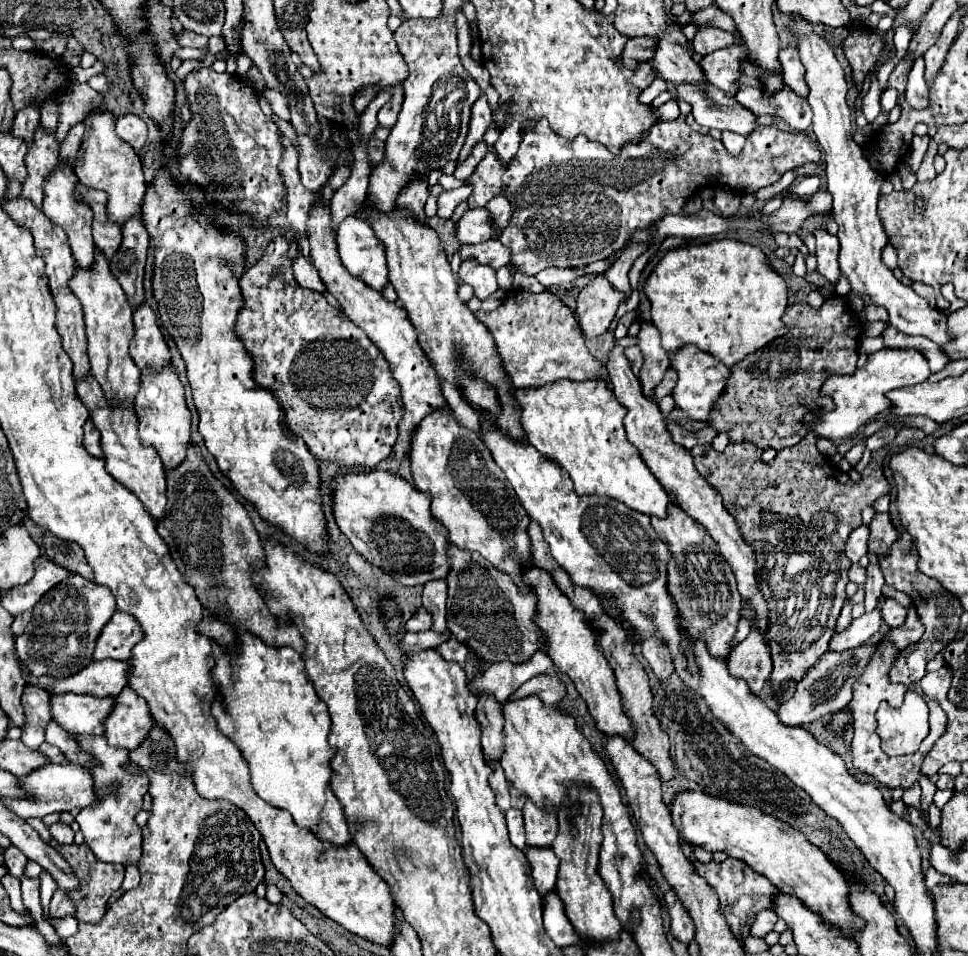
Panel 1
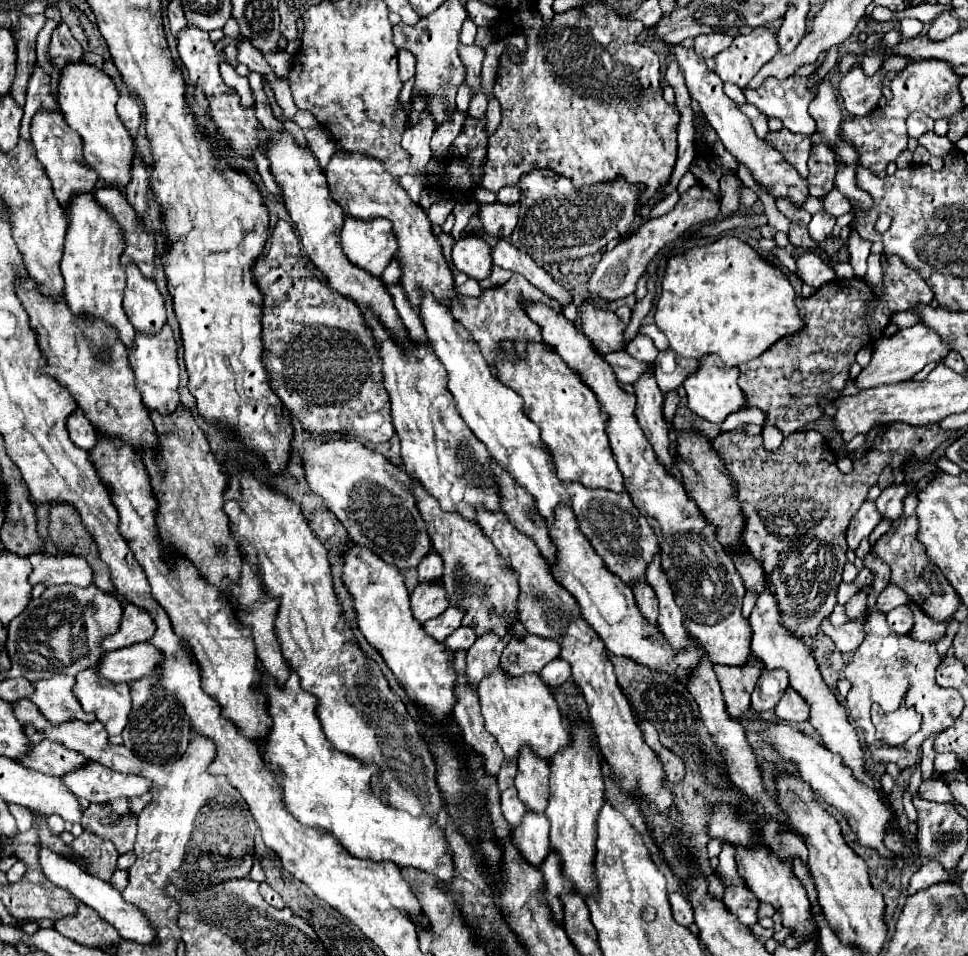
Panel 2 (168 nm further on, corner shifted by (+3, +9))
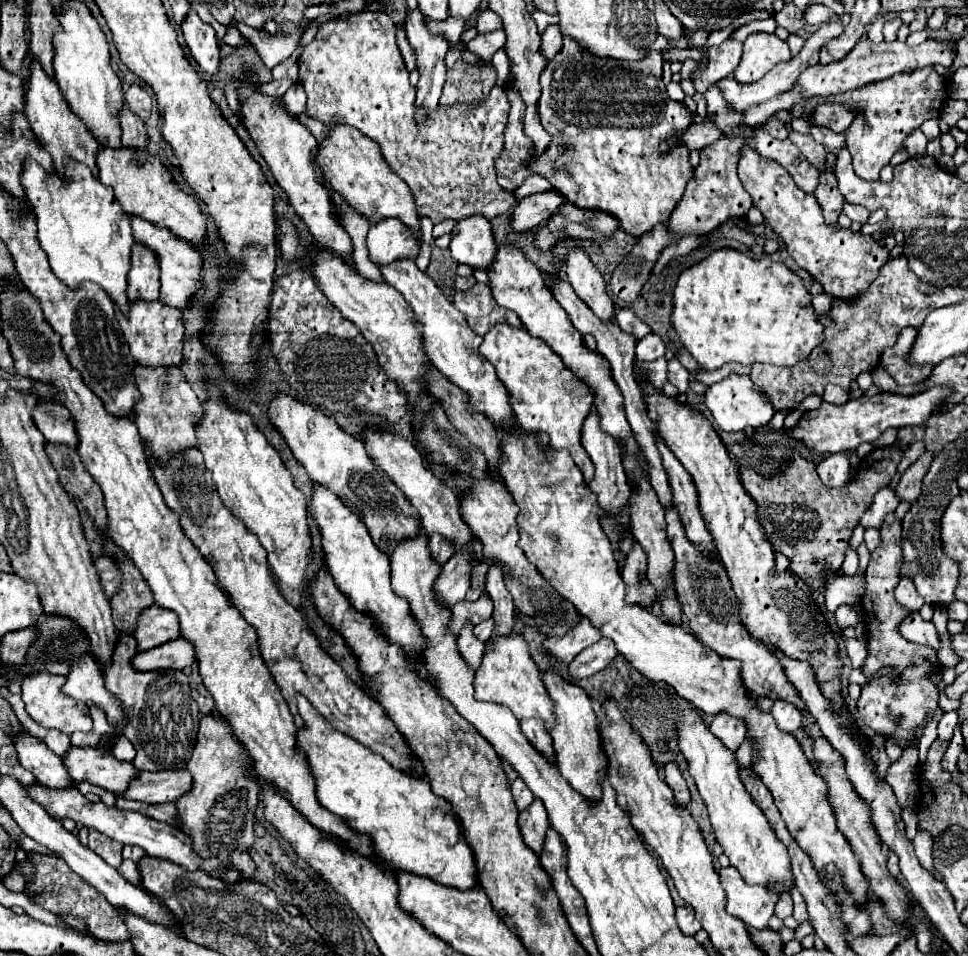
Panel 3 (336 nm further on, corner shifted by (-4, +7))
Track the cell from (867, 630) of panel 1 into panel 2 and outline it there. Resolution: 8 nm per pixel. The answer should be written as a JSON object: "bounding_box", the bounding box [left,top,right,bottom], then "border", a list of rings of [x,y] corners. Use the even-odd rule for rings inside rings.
{"bounding_box":[878,584,912,612],"border":[[[888,584],[882,590],[882,594],[878,596],[878,608],[882,612],[890,612],[890,610],[894,610],[898,606],[904,606],[904,604],[910,604],[910,602],[912,602],[912,598],[902,588],[898,588],[894,584]]]}

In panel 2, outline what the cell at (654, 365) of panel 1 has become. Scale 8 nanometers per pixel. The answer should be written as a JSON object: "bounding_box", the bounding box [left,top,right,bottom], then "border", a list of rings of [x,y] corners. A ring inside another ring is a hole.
{"bounding_box":[634,372,672,472],"border":[[[646,372],[646,376],[642,376],[642,380],[638,380],[638,384],[634,384],[636,388],[636,418],[640,428],[644,430],[648,442],[654,448],[654,454],[658,456],[658,462],[672,472],[672,452],[670,452],[670,434],[668,434],[668,422],[662,416],[662,404],[664,404],[664,394],[660,392],[654,374]]]}

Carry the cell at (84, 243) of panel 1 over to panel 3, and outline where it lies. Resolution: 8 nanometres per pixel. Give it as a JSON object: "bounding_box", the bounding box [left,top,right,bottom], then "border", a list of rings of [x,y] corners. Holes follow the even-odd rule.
{"bounding_box":[25,62,99,182],"border":[[[31,62],[31,74],[29,74],[29,88],[25,90],[25,116],[31,124],[33,134],[37,136],[37,140],[41,142],[41,146],[51,154],[53,162],[55,162],[55,170],[59,174],[59,178],[63,182],[67,182],[65,176],[65,158],[71,158],[75,162],[83,162],[91,168],[93,176],[99,178],[99,170],[97,170],[97,154],[99,154],[99,142],[93,138],[93,134],[89,134],[89,130],[85,130],[85,124],[69,110],[65,98],[61,96],[61,90],[57,86],[57,82],[53,78],[49,78],[39,64]]]}

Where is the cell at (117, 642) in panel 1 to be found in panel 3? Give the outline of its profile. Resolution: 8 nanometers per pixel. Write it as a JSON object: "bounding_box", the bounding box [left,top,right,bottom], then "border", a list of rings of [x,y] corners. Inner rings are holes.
{"bounding_box":[133,604,179,652],"border":[[[157,604],[149,606],[139,614],[133,636],[137,640],[137,652],[145,652],[169,640],[175,640],[179,636],[177,614]]]}

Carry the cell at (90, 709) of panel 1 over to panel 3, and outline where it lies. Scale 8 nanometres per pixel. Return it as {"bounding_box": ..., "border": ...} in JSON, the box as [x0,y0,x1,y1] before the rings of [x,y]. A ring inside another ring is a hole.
{"bounding_box":[23,672,93,734],"border":[[[39,672],[35,676],[23,678],[23,702],[27,714],[39,722],[45,728],[55,728],[61,730],[63,734],[73,734],[77,730],[89,732],[93,728],[93,720],[89,716],[89,710],[83,702],[77,702],[61,692],[61,686],[65,684],[65,676],[49,674],[49,672]]]}

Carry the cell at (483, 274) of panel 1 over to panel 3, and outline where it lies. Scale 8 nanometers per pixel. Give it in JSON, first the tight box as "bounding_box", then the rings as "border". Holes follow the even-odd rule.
{"bounding_box":[449,214,497,270],"border":[[[481,214],[459,220],[453,228],[449,248],[451,256],[459,264],[467,264],[473,270],[487,270],[497,254],[497,244],[489,220]]]}

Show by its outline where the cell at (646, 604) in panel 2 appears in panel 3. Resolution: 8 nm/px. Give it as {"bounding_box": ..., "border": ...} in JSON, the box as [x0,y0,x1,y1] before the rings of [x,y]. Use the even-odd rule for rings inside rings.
{"bounding_box":[623,544,647,586],"border":[[[635,544],[627,556],[627,562],[623,568],[623,580],[627,586],[639,586],[645,580],[645,572],[647,572],[647,556],[643,548]]]}

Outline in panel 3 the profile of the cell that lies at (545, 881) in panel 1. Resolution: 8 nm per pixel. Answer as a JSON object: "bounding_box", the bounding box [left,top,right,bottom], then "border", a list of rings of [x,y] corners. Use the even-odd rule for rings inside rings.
{"bounding_box":[519,800,549,854],"border":[[[533,800],[529,810],[523,810],[519,814],[519,826],[521,834],[525,838],[525,844],[535,852],[541,854],[543,844],[545,844],[545,834],[549,830],[549,816],[541,800]]]}

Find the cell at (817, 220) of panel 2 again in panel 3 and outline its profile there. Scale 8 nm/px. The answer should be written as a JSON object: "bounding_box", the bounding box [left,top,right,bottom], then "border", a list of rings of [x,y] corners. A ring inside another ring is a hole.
{"bounding_box":[815,152,845,224],"border":[[[827,152],[827,162],[825,162],[825,170],[819,174],[819,186],[815,190],[815,198],[819,202],[819,206],[823,208],[823,216],[825,222],[835,224],[839,220],[841,214],[841,206],[845,202],[845,198],[841,198],[841,192],[837,188],[837,180],[835,180],[835,154]]]}

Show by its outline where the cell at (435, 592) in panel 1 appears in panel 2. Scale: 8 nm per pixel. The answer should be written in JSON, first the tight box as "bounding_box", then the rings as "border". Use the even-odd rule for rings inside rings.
{"bounding_box":[418,548,443,582],"border":[[[432,548],[432,552],[428,552],[420,564],[418,564],[418,576],[420,576],[420,582],[434,582],[434,580],[440,580],[440,576],[443,576],[443,561],[438,552]]]}

